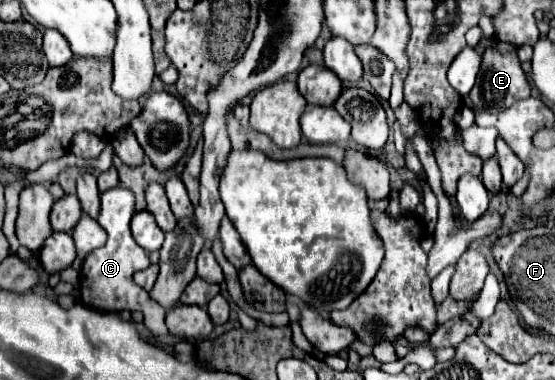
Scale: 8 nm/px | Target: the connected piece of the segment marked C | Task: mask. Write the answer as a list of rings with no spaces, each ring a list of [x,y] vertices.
[[[114,187],[110,191],[104,191],[100,199],[102,199],[102,207],[100,207],[98,223],[108,233],[108,241],[104,247],[94,249],[84,259],[82,265],[82,279],[90,289],[90,307],[100,311],[140,311],[144,313],[144,325],[152,329],[154,335],[164,335],[168,333],[164,325],[164,315],[166,315],[164,307],[158,305],[148,291],[144,291],[132,281],[134,271],[146,269],[150,265],[146,251],[136,245],[130,233],[130,219],[134,215],[134,195],[130,189]]]

